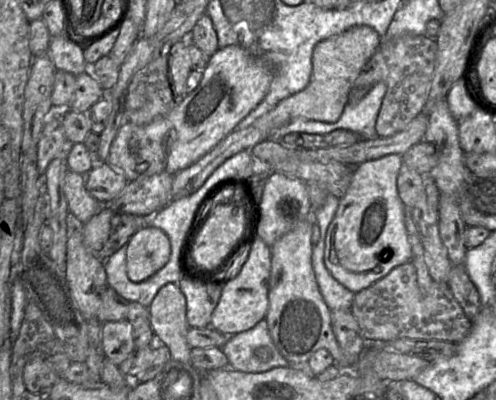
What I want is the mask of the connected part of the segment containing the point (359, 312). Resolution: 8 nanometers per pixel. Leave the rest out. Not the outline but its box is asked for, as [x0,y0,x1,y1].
[351,262,471,344]

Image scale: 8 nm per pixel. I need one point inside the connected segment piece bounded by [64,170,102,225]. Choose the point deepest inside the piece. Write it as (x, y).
(82, 206)

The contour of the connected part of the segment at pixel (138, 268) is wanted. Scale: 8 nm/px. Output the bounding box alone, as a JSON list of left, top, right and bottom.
[126,226,170,283]

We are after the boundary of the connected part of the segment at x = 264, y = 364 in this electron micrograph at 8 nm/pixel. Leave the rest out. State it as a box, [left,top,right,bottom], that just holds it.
[222,318,289,373]

